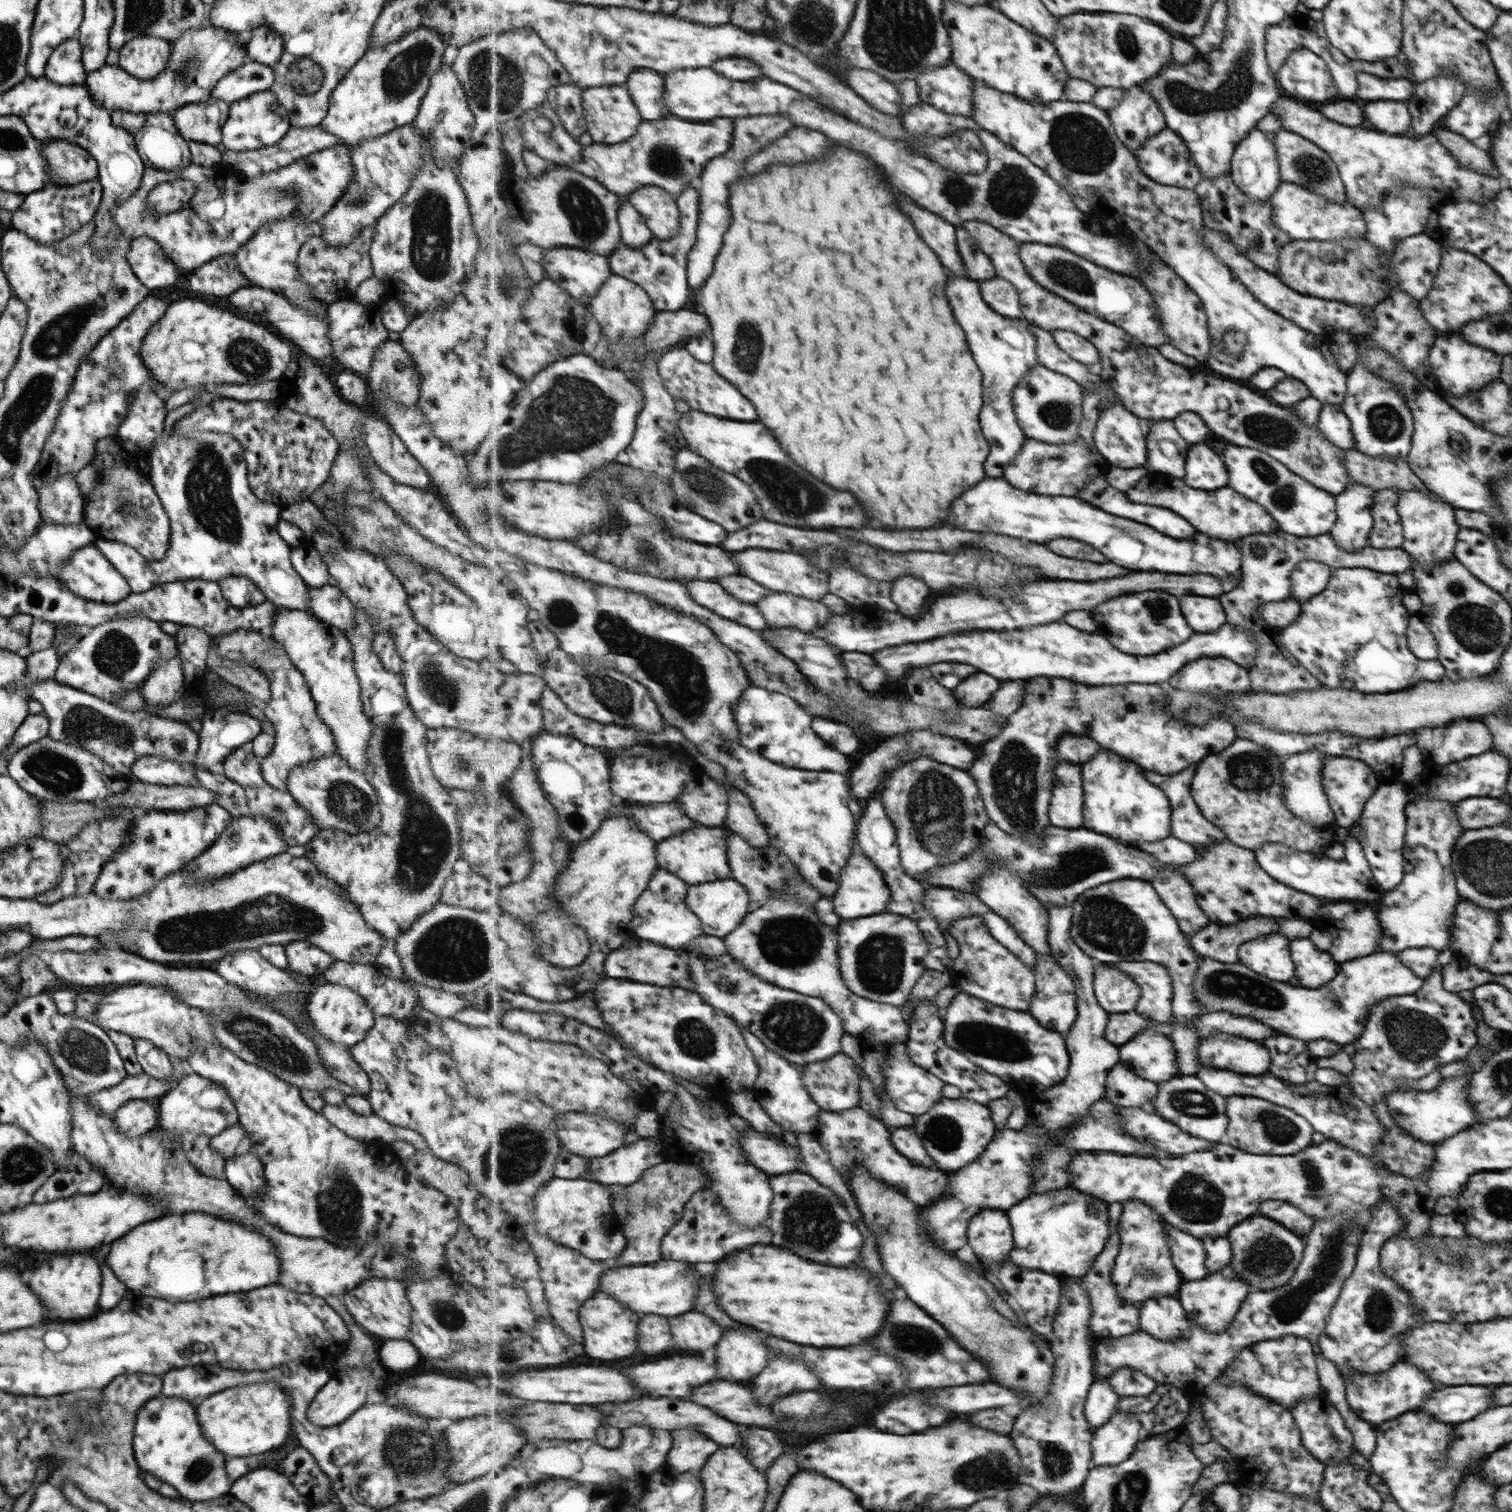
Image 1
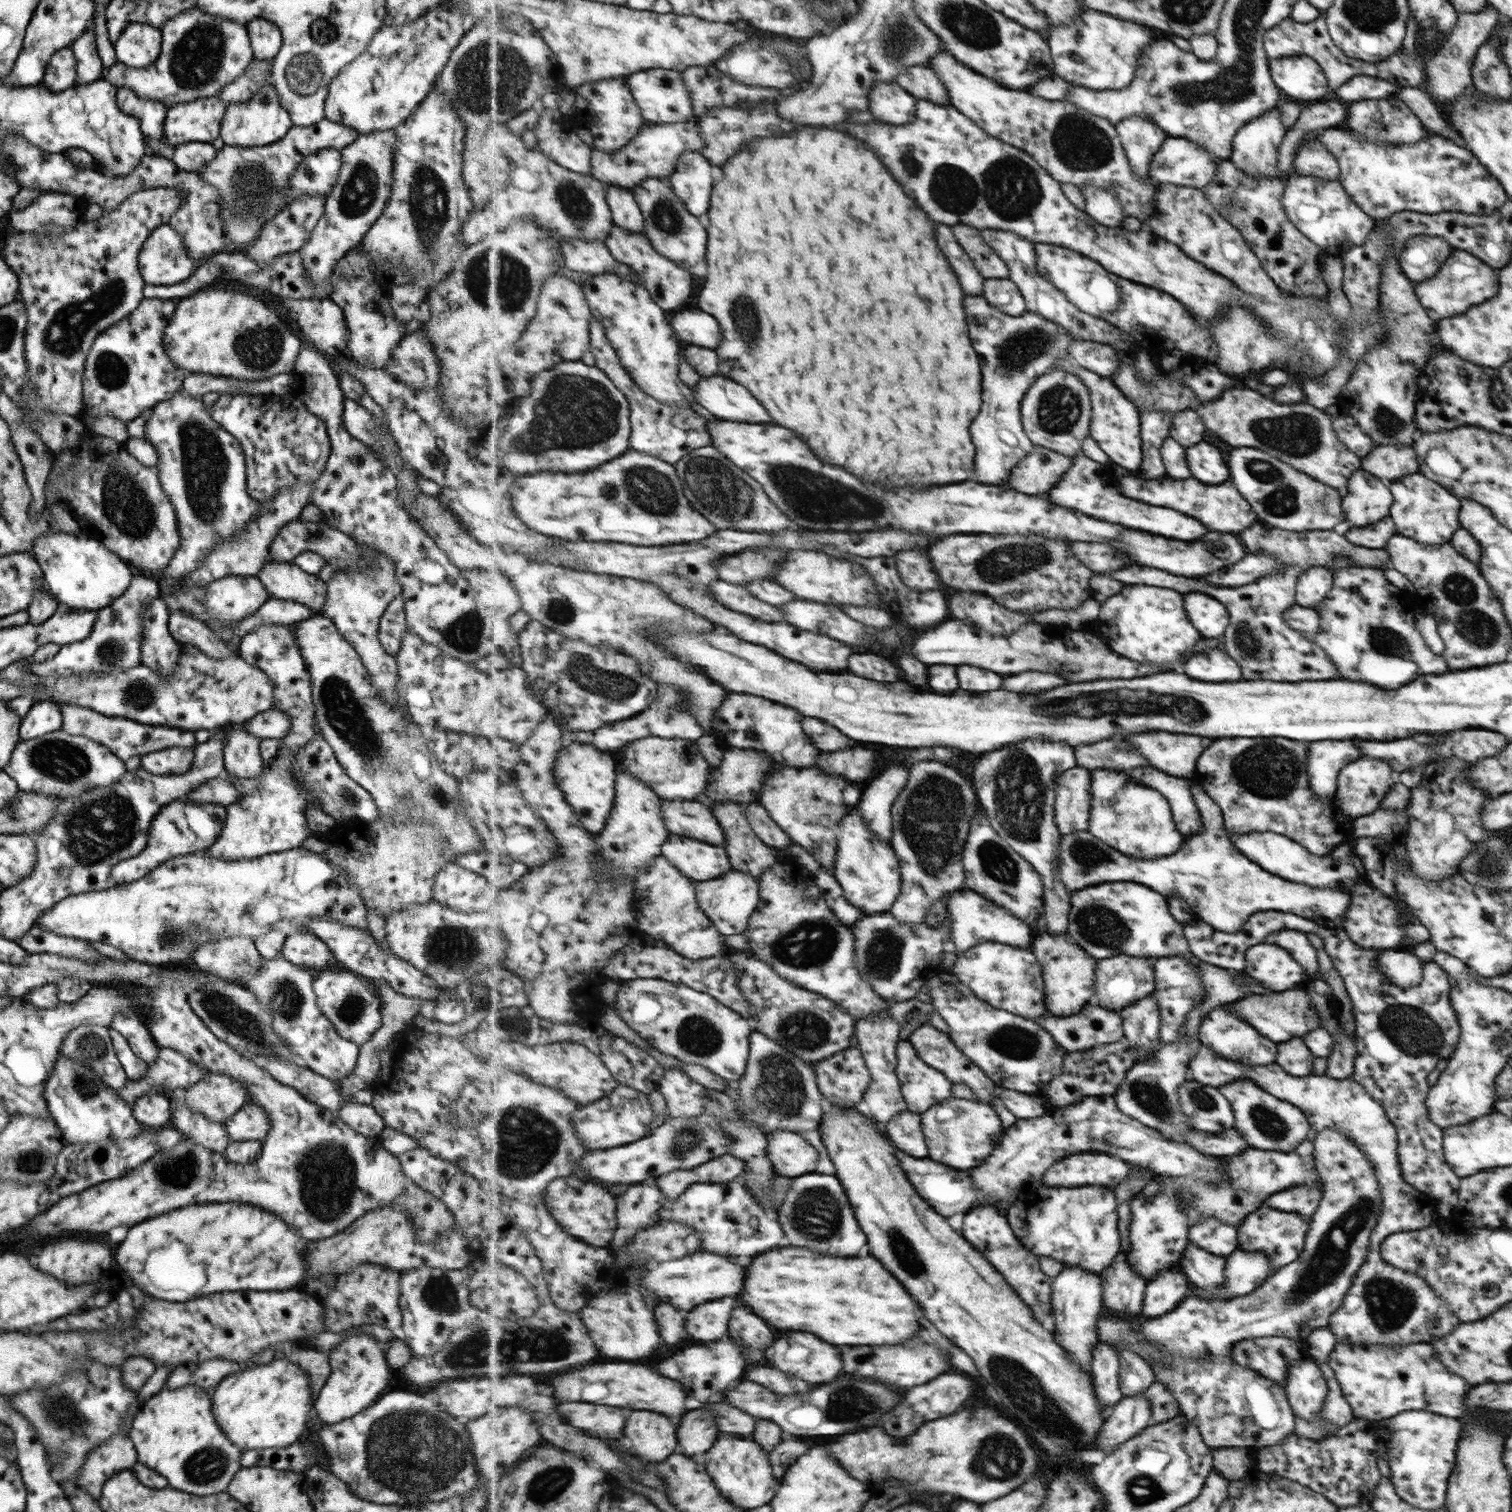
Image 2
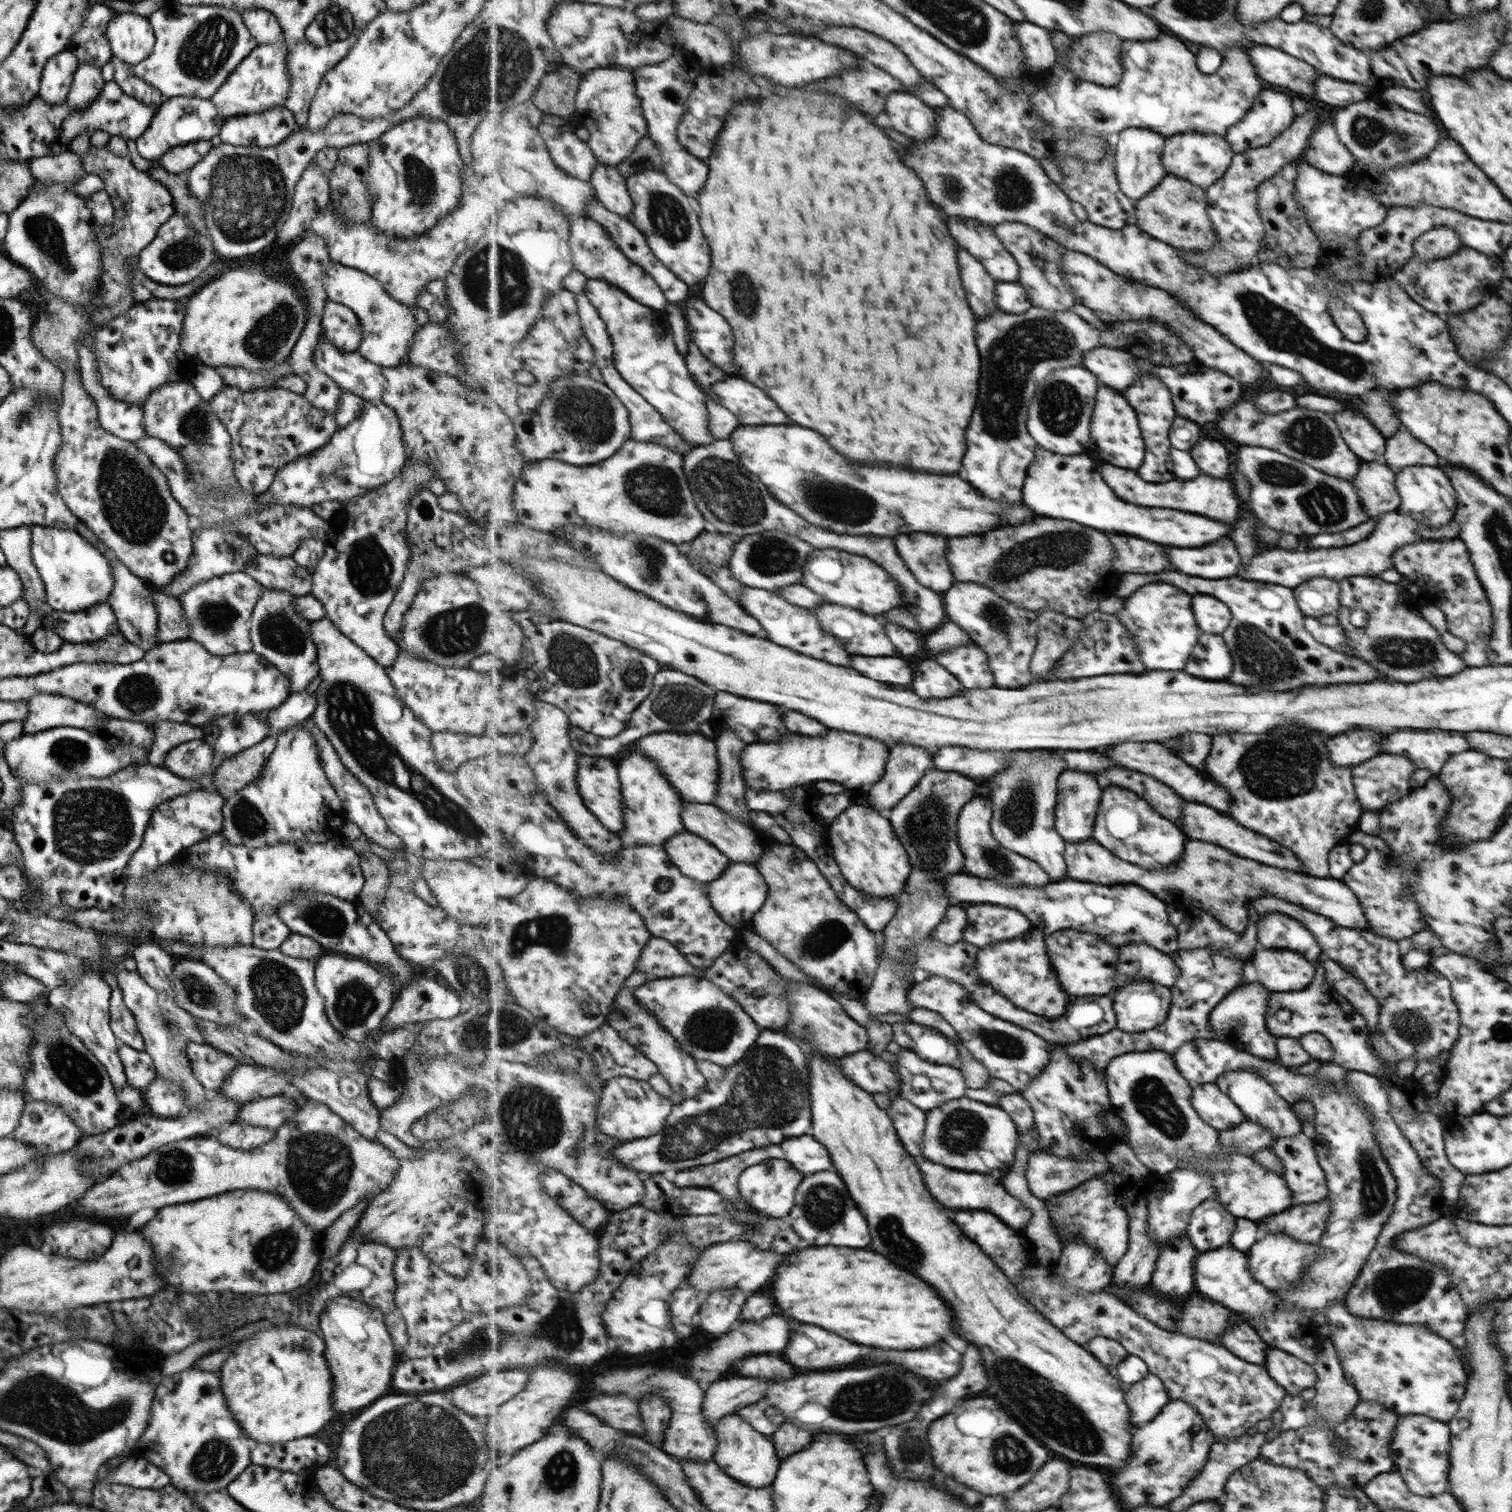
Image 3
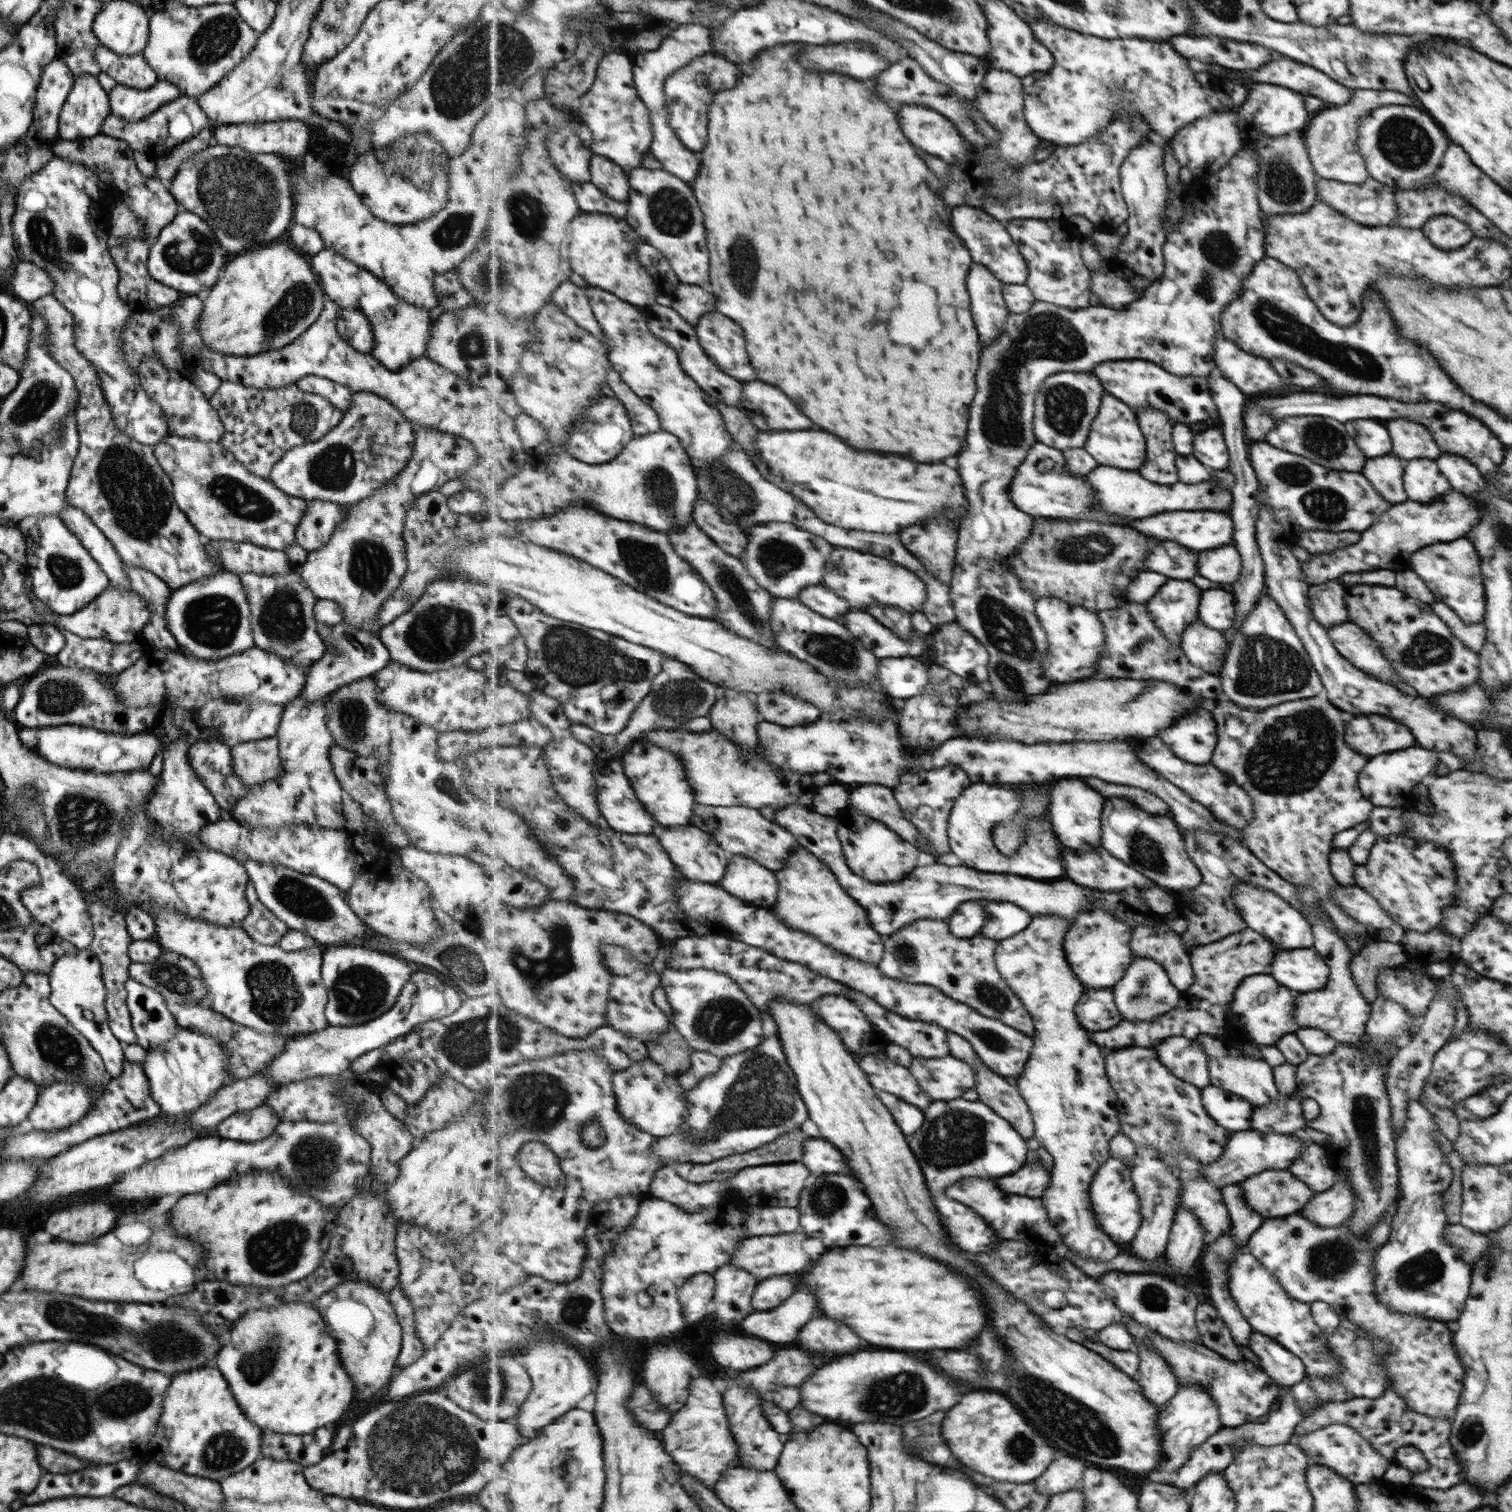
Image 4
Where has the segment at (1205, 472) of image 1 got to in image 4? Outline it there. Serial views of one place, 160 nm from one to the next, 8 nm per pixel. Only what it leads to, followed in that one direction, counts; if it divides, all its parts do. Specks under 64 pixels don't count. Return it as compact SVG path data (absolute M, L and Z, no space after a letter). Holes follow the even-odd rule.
M1209 428L1203 432L1194 434L1191 454L1209 466L1211 471L1223 471L1227 466L1227 451L1225 450L1224 438L1221 438L1219 428Z

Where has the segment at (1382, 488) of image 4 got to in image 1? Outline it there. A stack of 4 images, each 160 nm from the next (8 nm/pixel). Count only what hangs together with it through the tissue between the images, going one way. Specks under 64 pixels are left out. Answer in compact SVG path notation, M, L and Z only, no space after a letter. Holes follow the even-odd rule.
M1349 482L1348 488L1335 495L1337 518L1327 533L1333 536L1333 540L1336 540L1337 544L1340 544L1345 551L1359 551L1368 545L1368 538L1371 536L1372 522L1374 521L1370 507L1373 496L1375 496L1374 491L1365 486L1364 483L1359 482Z

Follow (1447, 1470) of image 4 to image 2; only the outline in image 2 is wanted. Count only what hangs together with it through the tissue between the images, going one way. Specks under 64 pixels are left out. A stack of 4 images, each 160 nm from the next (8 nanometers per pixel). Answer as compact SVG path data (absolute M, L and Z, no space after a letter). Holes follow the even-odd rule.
M1353 1417L1337 1433L1321 1440L1297 1438L1289 1435L1284 1441L1251 1451L1252 1467L1261 1473L1273 1473L1298 1482L1317 1491L1337 1508L1353 1507L1359 1502L1371 1503L1373 1489L1380 1479L1377 1471L1377 1455L1374 1422Z

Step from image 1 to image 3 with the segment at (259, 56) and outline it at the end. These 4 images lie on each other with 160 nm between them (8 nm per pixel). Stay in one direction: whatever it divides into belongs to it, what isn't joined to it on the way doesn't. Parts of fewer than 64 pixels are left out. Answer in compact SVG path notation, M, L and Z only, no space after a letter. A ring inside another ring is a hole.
M248 8L240 12L243 24L257 45L277 43L282 40L282 30L276 18L266 10Z

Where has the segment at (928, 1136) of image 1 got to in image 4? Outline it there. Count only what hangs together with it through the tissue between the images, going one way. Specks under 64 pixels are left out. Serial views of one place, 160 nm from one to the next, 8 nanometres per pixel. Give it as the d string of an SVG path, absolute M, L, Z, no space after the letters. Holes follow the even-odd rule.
M937 1100L925 1111L926 1121L917 1133L909 1136L909 1144L917 1153L930 1190L955 1185L961 1178L997 1180L1023 1169L1031 1161L1032 1153L1016 1127L981 1100Z

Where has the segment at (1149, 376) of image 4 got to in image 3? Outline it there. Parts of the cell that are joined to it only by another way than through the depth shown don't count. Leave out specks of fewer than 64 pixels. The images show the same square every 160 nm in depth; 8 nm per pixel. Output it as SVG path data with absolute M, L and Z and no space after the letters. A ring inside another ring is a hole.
M1100 346L1084 354L1084 366L1103 385L1115 390L1129 390L1144 375L1135 356L1122 349ZM1196 361L1173 367L1156 366L1152 373L1155 373L1156 377L1168 387L1176 416L1197 423L1199 426L1221 420L1241 394L1237 379L1220 370L1209 369Z

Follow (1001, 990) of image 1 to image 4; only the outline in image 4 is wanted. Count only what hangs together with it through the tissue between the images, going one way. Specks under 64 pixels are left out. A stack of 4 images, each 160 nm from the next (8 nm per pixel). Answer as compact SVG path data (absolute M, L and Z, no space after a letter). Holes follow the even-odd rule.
M1059 915L1051 917L1034 917L1031 926L1012 938L999 941L997 946L997 968L1007 984L1024 1002L1033 1017L1036 1034L1033 1036L1035 1046L1024 1073L1017 1079L1020 1093L1024 1095L1036 1125L1036 1140L1052 1156L1052 1181L1044 1194L1043 1202L1048 1215L1058 1228L1064 1243L1076 1256L1092 1258L1099 1262L1111 1262L1122 1251L1119 1242L1111 1237L1096 1218L1095 1206L1092 1203L1091 1188L1096 1172L1101 1170L1111 1156L1112 1138L1121 1130L1121 1102L1117 1091L1108 1077L1106 1054L1091 1039L1087 1031L1077 1019L1076 1006L1082 1000L1087 988L1080 981L1079 975L1069 963L1068 952L1065 951L1065 935L1073 928L1073 922Z

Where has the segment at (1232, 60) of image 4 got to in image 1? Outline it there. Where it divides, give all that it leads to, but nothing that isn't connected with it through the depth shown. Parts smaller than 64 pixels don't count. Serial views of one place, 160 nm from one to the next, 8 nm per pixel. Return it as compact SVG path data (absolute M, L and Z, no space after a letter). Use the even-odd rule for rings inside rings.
M1307 49L1290 53L1275 74L1286 96L1299 100L1327 102L1337 96L1336 83L1324 60Z

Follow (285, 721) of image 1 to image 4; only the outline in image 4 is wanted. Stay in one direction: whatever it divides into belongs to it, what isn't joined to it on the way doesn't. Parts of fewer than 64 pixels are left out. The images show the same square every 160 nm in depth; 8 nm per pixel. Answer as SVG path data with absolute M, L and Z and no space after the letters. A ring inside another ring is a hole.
M292 571L287 574L237 574L241 581L250 612L249 628L254 646L275 654L295 666L310 667L322 657L325 644L317 634L313 603L317 600L303 579Z

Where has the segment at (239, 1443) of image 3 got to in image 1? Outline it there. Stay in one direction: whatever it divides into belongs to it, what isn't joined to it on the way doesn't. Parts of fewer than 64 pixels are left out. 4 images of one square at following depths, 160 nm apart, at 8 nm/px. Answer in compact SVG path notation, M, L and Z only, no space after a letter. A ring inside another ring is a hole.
M157 1395L136 1412L132 1434L132 1453L139 1470L172 1486L178 1492L179 1497L191 1502L200 1502L228 1495L231 1481L225 1474L224 1462L229 1456L219 1454L205 1440L205 1436L201 1435L201 1427L197 1426L197 1422L195 1422L195 1412L189 1401Z

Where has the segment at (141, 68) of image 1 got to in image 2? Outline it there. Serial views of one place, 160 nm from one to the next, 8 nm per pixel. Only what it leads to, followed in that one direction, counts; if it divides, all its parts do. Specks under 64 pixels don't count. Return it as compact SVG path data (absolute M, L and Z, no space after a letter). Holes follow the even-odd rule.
M130 22L112 43L117 63L137 69L153 63L159 56L160 29L141 22Z

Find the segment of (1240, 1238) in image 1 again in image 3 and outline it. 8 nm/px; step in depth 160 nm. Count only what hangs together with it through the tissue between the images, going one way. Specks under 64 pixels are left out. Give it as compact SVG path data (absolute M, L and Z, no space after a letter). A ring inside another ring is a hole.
M1322 1198L1311 1204L1294 1205L1283 1213L1259 1219L1265 1232L1282 1232L1301 1242L1317 1243L1326 1230L1326 1220L1331 1214L1331 1202Z

